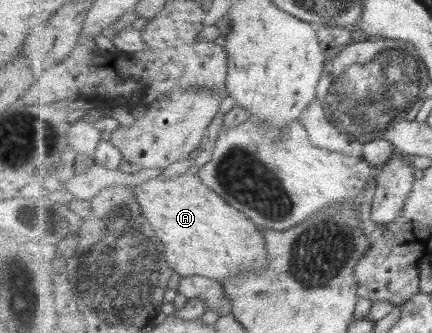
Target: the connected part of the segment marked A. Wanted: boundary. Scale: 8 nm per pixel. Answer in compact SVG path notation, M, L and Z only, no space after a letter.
M186 171L175 178L164 178L156 175L144 183L135 186L137 199L142 201L142 213L150 223L154 223L154 231L164 243L166 261L182 276L201 275L222 280L241 274L244 270L265 270L268 265L268 251L264 235L256 229L256 225L228 201L224 201L216 191L206 187L198 173Z

